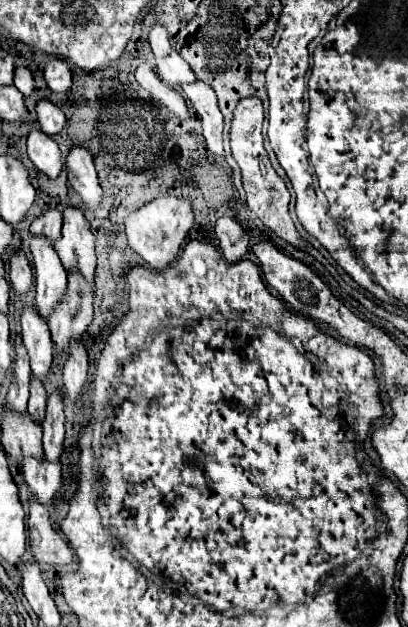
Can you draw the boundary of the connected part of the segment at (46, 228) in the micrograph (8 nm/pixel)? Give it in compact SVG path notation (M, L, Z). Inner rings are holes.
M50 209L44 215L36 217L30 225L30 231L34 235L46 235L50 243L54 243L60 237L60 229L62 229L62 213L58 209Z

